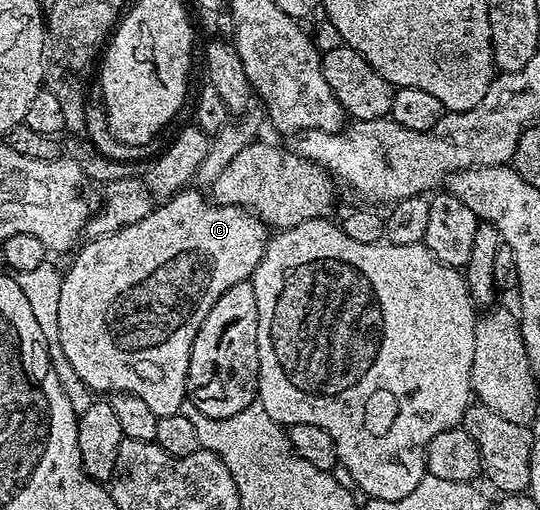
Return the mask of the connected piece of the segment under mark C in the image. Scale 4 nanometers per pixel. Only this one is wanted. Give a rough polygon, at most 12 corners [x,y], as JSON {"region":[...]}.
{"region":[[184,190],[88,239],[61,348],[95,394],[187,399],[213,302],[269,239]]}

